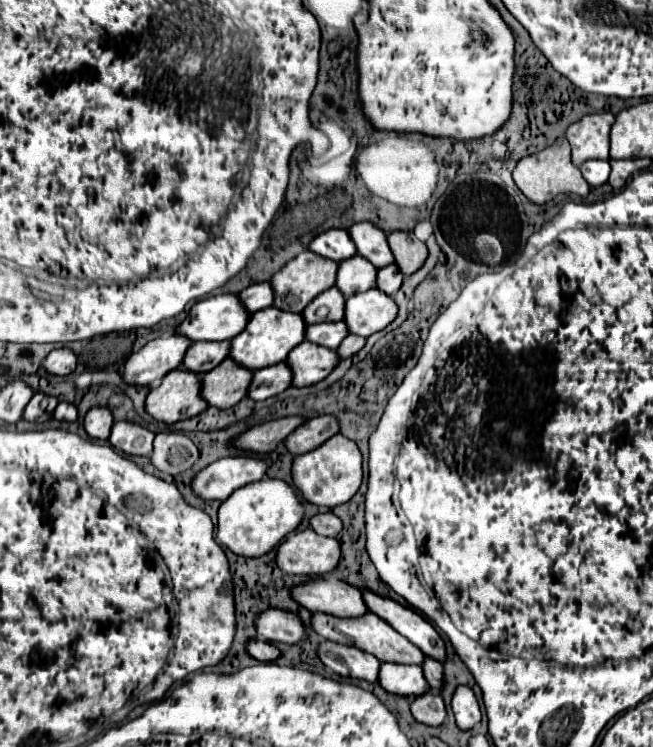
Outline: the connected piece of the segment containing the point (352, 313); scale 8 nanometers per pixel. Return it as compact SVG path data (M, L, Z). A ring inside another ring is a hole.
M374 287L370 291L366 291L366 293L356 293L354 297L350 297L346 301L346 317L344 317L344 321L346 321L346 325L350 325L350 333L360 335L360 337L370 337L370 335L382 331L386 325L390 325L396 319L396 315L398 315L396 301L390 295L386 295L384 291Z

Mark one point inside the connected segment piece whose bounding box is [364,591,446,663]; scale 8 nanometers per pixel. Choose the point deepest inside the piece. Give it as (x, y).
(412, 625)

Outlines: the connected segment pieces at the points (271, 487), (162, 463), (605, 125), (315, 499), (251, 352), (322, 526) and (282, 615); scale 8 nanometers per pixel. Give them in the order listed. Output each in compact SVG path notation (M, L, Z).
M264 477L244 489L236 489L218 509L216 539L232 553L242 557L262 557L278 547L286 535L294 533L304 519L304 505L292 485L280 479Z
M158 433L150 455L152 465L168 475L184 473L198 461L198 457L198 447L184 433Z
M606 111L584 115L568 127L566 139L572 145L572 163L576 167L580 167L586 159L608 159L608 137L612 123L614 115Z
M334 435L330 437L324 445L318 449L300 455L294 459L292 465L292 479L294 485L302 491L306 501L322 507L336 507L342 503L348 503L360 489L362 485L362 453L356 447L354 441L346 439L344 435Z
M266 307L262 311L256 311L250 317L250 325L246 325L246 329L234 337L232 349L230 349L230 357L234 361L238 361L240 365L246 365L246 369L262 369L262 367L270 367L276 363L286 361L288 353L300 345L304 341L306 335L306 321L300 313L290 313L290 311L282 311L276 307Z
M320 513L310 519L310 525L318 535L324 537L338 537L338 533L342 531L342 521L334 513Z
M268 609L258 615L256 619L258 639L268 643L288 643L296 645L306 639L306 625L300 621L298 615L282 611L282 609Z

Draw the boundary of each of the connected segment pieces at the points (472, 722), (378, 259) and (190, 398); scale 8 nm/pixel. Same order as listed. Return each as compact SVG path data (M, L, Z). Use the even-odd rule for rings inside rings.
M462 685L462 687L456 689L456 693L452 697L452 711L454 711L454 717L456 717L456 725L462 731L470 731L482 721L478 701L476 701L470 687Z
M364 221L364 223L352 225L348 231L358 247L358 253L362 257L366 257L368 261L372 261L376 267L382 269L382 267L394 263L394 253L390 251L386 233L382 229Z
M176 369L168 373L160 387L152 389L146 399L146 411L164 423L174 423L180 419L188 419L200 415L208 409L208 403L202 401L202 377Z

